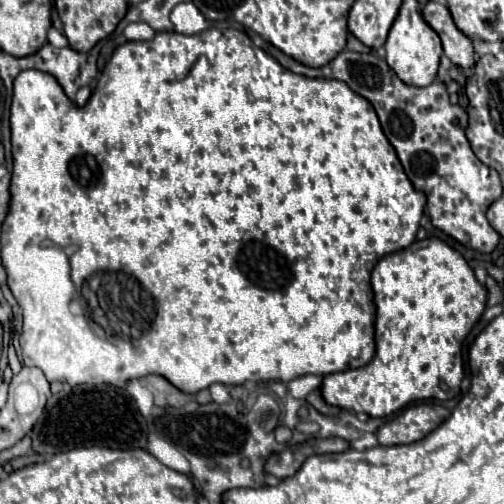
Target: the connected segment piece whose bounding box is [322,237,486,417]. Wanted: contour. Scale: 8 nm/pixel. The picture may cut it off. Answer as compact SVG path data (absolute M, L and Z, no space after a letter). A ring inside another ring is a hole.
M438 237L414 241L410 247L378 261L372 271L372 289L376 303L376 355L360 369L326 375L322 383L326 403L356 413L368 413L370 417L388 417L414 401L434 397L446 401L456 397L464 379L462 343L486 309L486 287L476 279L462 253Z

